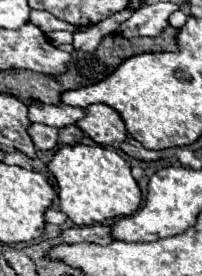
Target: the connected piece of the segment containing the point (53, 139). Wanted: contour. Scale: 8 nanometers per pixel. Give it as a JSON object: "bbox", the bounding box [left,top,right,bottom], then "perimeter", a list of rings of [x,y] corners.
{"bbox":[28,124,58,150],"perimeter":[[[32,124],[28,128],[28,134],[32,136],[34,146],[38,150],[52,150],[58,142],[58,130],[52,126],[46,126],[46,124]]]}

